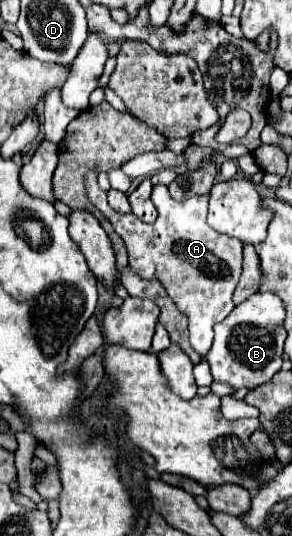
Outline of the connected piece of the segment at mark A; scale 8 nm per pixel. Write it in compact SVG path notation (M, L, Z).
M92 172L86 176L86 192L90 202L110 220L116 234L124 240L130 268L144 280L160 280L176 308L188 316L192 348L200 356L206 356L212 346L214 324L222 322L234 308L232 292L242 270L242 242L218 234L206 224L208 196L194 196L180 204L170 198L164 184L156 184L152 202L158 208L158 218L154 224L144 224L132 213L121 214L110 208L106 192L98 188L96 174Z

